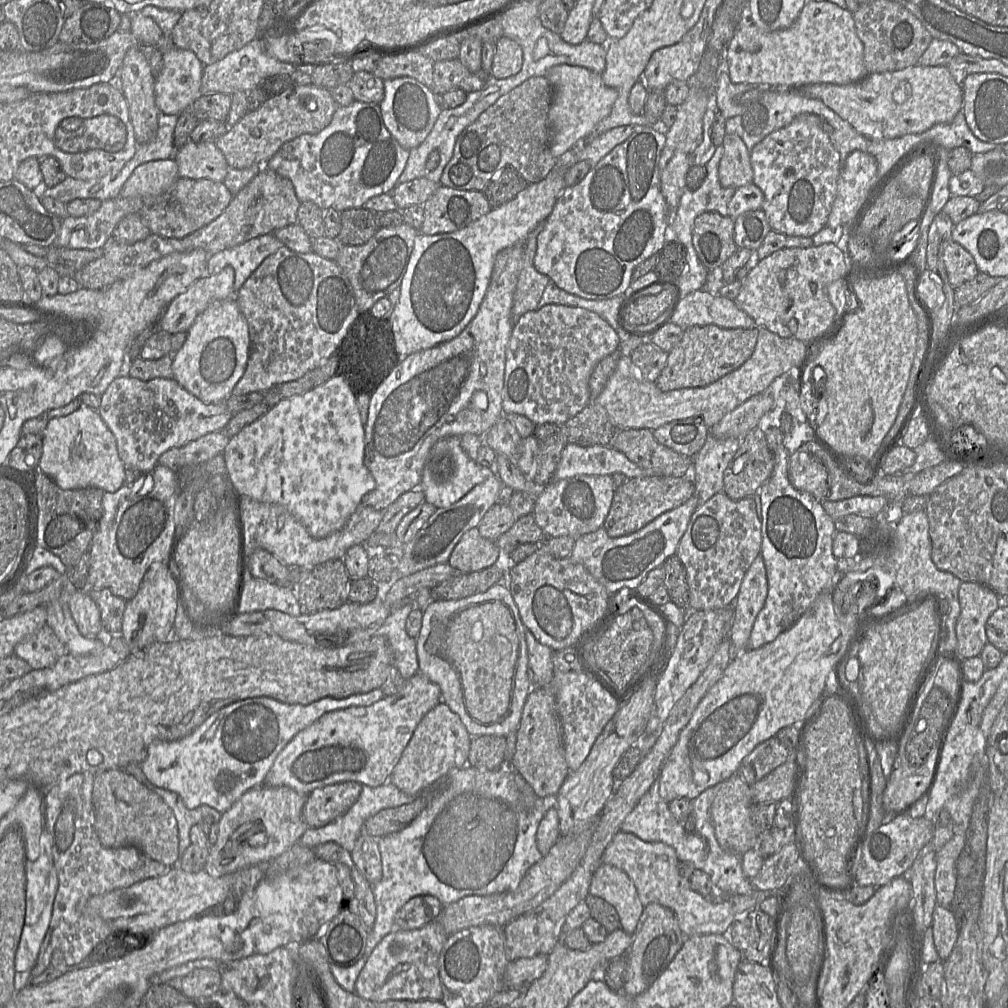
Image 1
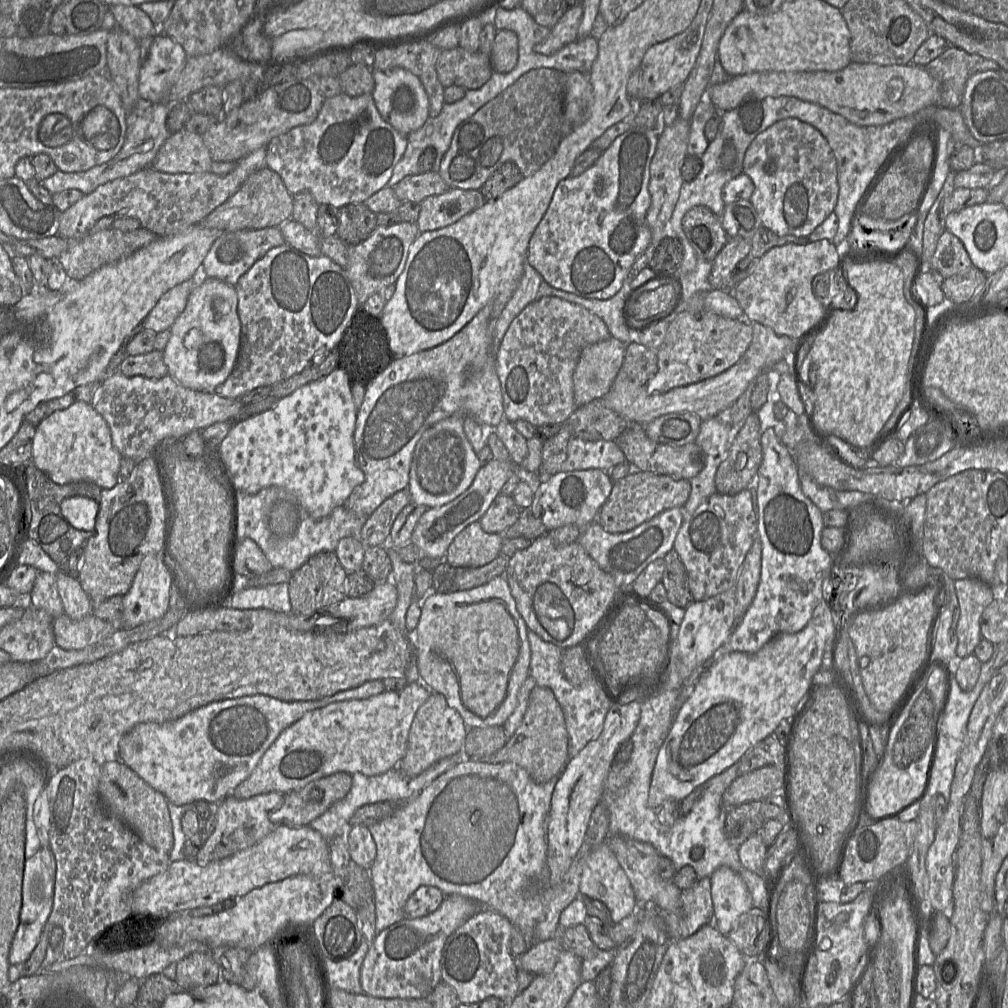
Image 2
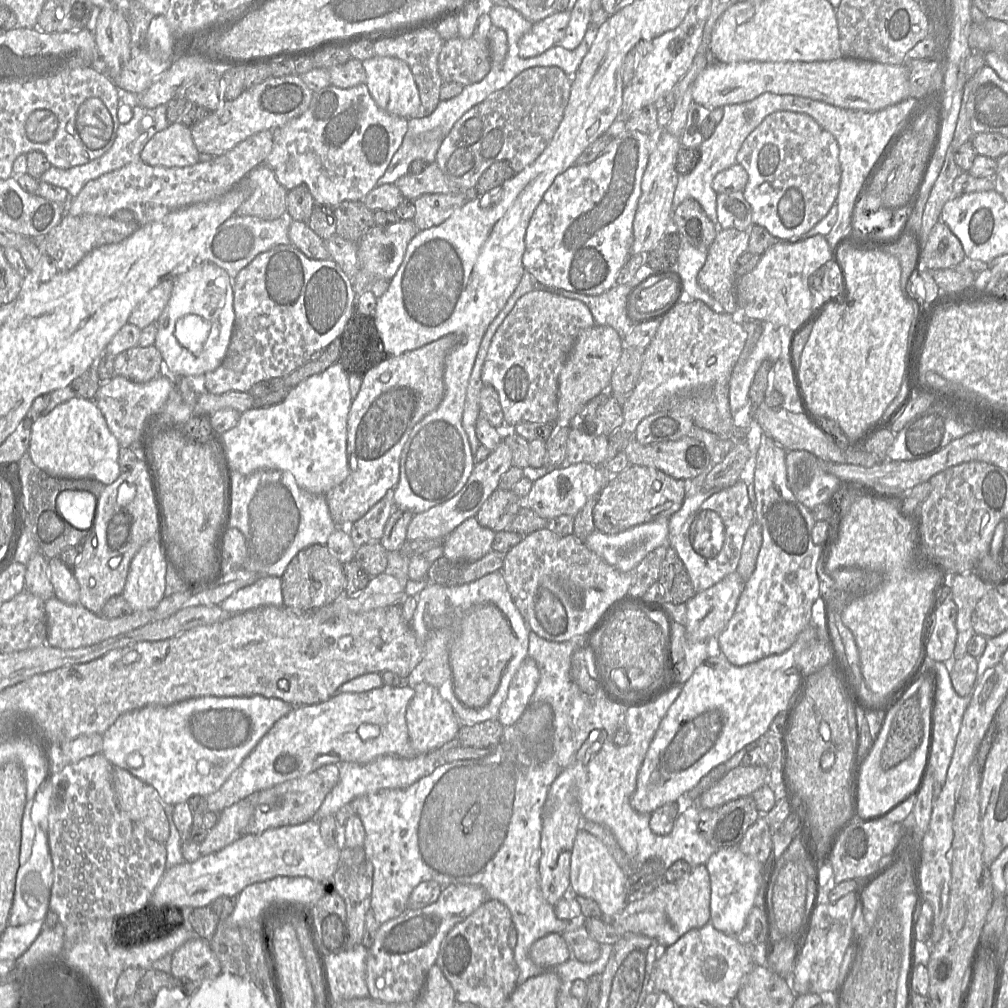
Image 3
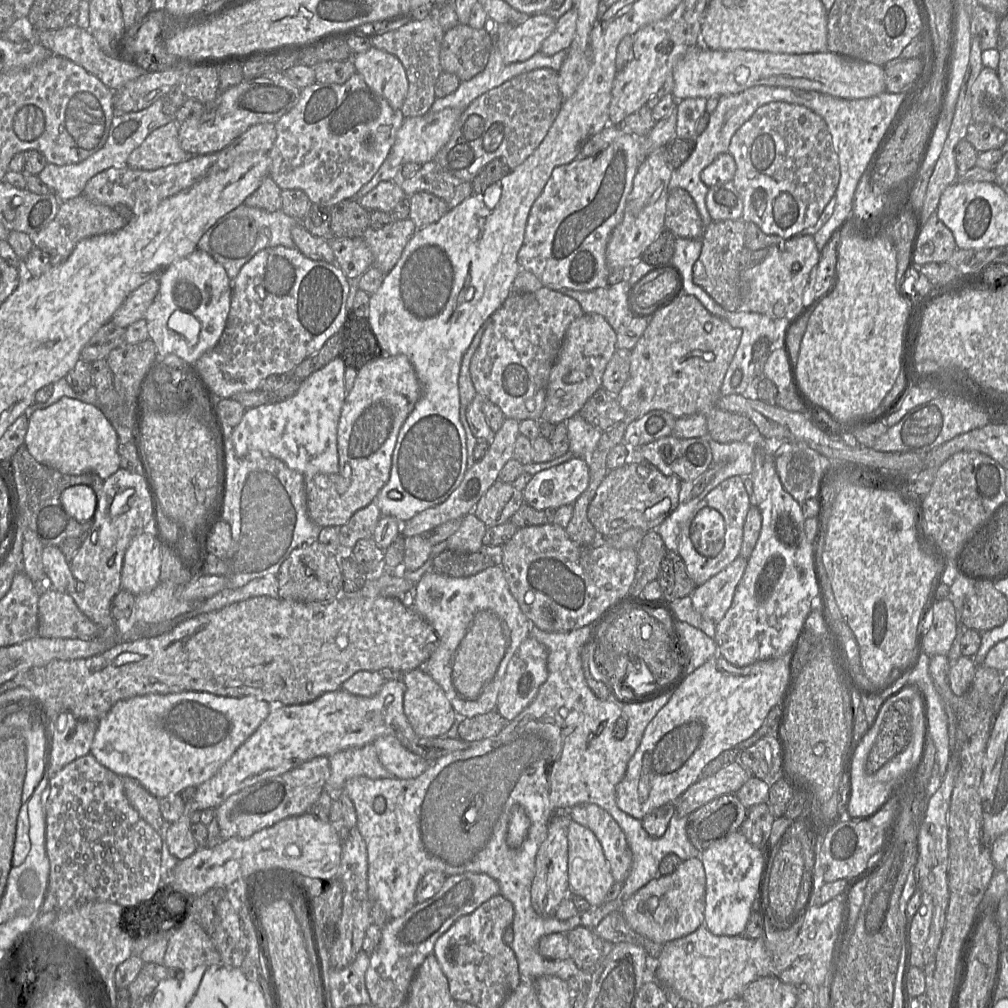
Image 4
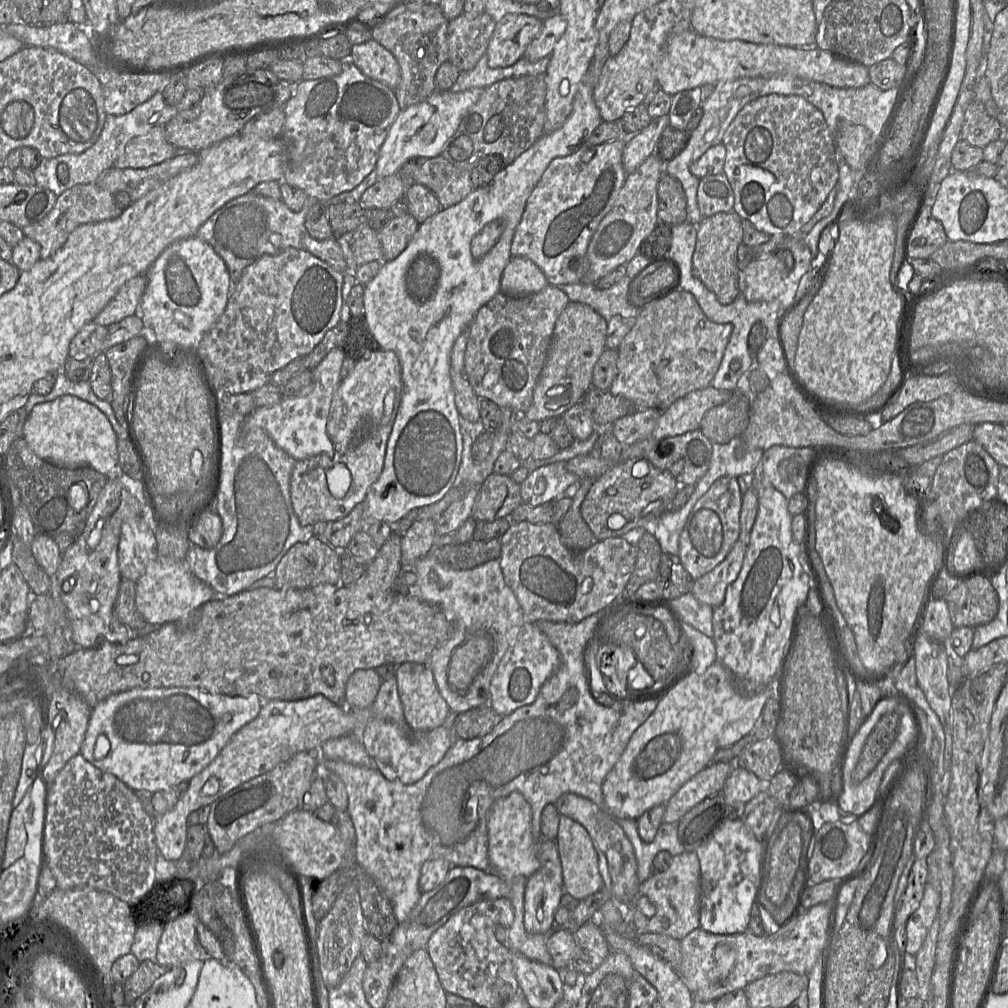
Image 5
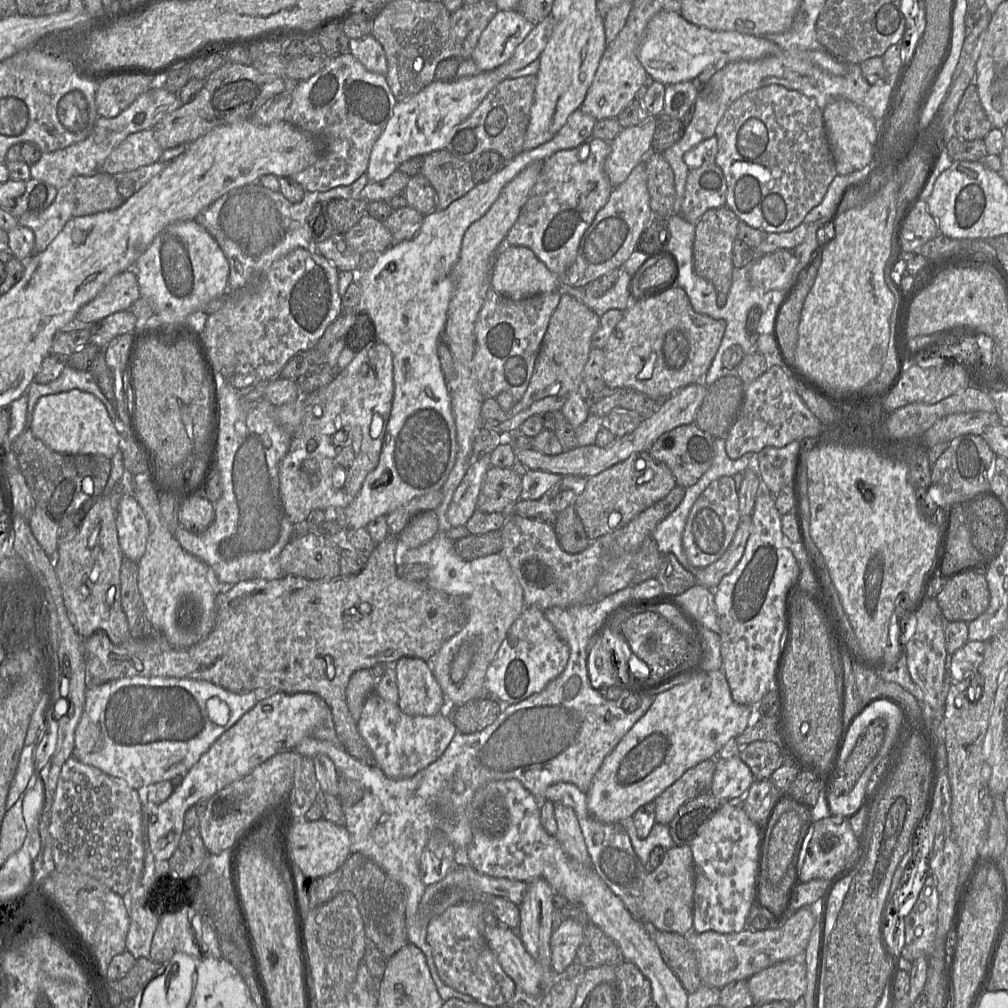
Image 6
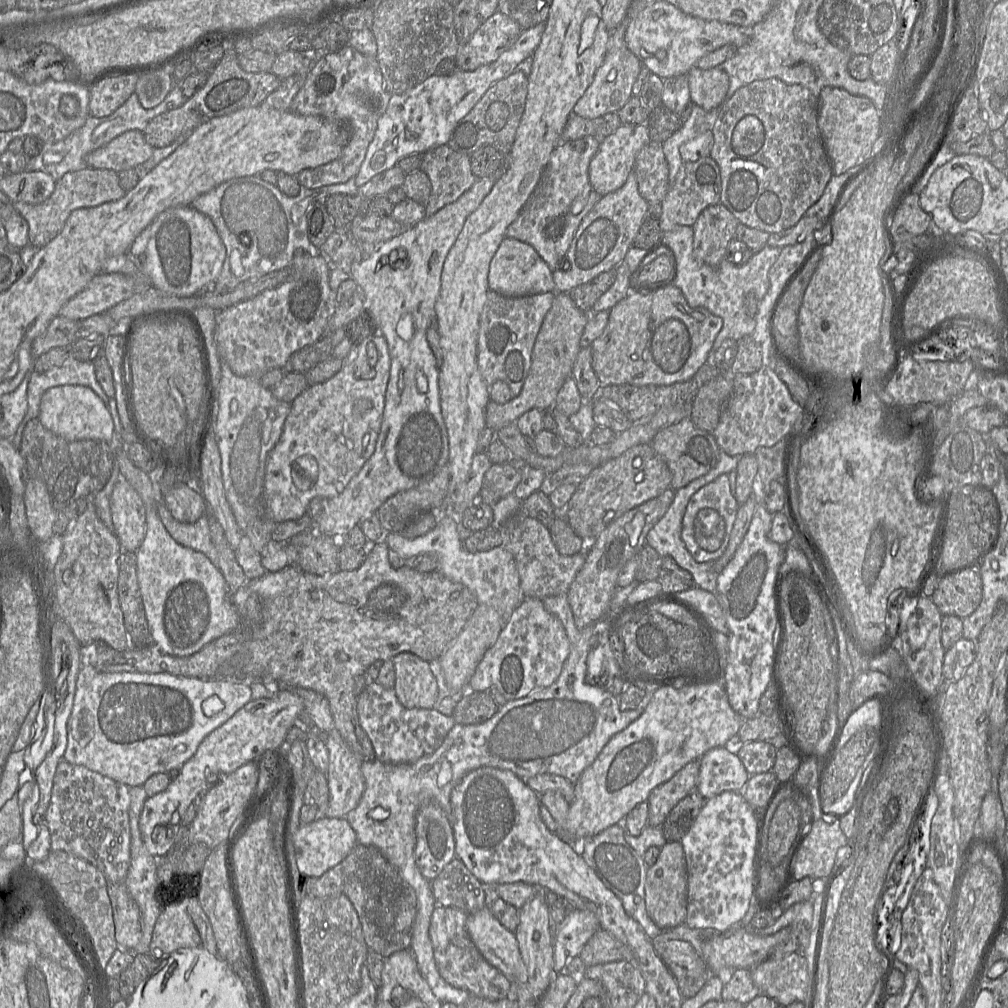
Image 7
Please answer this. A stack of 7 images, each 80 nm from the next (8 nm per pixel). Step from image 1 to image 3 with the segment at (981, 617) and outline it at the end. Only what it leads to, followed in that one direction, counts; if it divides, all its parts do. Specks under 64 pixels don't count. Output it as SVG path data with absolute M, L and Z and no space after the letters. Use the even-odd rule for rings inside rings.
M974 572L957 574L953 577L953 586L951 588L951 598L957 606L957 640L953 655L944 661L945 667L953 668L956 661L967 653L967 645L970 639L974 636L975 631L972 626L972 614L978 601L984 596L989 588L996 588L990 585L983 577L975 576Z

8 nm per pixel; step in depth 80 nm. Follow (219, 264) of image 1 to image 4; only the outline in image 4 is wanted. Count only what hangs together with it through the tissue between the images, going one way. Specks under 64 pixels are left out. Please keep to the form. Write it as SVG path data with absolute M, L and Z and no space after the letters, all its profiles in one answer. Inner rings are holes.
M243 203L221 217L202 235L198 243L198 249L208 253L224 267L230 280L230 286L233 289L241 268L256 253L277 246L294 248L292 229L299 223L301 221L285 214L282 210L269 212Z

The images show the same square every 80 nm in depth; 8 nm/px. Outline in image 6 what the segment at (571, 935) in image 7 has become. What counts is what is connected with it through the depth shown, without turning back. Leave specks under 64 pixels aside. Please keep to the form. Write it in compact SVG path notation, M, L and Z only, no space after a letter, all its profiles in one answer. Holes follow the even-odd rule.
M565 919L552 933L551 968L555 975L562 975L576 960L577 951L583 941L584 924L574 919Z

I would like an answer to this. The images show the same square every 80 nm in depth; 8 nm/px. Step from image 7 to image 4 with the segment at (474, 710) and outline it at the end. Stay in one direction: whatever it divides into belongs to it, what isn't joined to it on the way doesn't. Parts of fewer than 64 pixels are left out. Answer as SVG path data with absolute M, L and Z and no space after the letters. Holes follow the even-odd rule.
M496 710L459 719L458 737L468 742L477 742L495 736L508 722Z

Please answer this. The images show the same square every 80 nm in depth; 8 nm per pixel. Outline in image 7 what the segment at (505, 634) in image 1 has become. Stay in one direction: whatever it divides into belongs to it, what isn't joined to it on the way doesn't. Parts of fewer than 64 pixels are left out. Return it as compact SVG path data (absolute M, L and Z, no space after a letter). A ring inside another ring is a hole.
M439 513L434 529L423 536L408 539L402 533L386 533L383 540L402 559L421 554L434 554L438 560L437 571L447 579L465 585L476 597L477 608L461 632L449 642L438 659L433 662L440 670L445 684L456 697L468 690L468 684L485 652L497 641L513 611L523 600L520 577L512 554L498 546L488 551L470 553L463 547L457 531L459 520L452 513Z

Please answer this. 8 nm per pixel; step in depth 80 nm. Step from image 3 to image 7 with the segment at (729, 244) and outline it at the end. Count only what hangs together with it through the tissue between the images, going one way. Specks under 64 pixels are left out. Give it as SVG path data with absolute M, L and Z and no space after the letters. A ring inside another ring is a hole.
M722 203L705 208L693 225L694 257L710 267L718 267L726 259L727 247L736 237L739 223Z

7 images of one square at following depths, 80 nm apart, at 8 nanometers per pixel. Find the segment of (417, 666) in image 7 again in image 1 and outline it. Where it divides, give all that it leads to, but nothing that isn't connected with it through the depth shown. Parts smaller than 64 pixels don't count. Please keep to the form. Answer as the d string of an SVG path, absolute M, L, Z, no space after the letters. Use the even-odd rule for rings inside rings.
M441 701L417 725L389 781L406 794L418 795L439 778L468 764L471 739L460 717Z

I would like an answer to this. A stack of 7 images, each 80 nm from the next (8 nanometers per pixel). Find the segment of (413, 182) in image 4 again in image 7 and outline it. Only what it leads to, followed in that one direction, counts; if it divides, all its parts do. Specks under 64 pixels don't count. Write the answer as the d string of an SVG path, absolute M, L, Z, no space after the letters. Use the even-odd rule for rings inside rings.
M447 144L423 153L420 169L431 183L426 216L456 201L477 179L471 171L470 156L452 150Z

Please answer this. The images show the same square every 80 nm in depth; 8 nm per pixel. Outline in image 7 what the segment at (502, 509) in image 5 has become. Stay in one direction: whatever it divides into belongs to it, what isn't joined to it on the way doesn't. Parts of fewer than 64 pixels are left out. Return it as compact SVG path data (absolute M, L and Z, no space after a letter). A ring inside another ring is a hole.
M510 462L492 464L485 473L478 501L494 505L503 497L513 493L521 476L522 472Z

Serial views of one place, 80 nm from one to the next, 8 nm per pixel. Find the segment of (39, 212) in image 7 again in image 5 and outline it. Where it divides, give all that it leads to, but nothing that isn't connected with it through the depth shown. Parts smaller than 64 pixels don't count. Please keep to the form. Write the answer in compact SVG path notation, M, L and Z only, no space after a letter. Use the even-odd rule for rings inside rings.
M95 183L78 184L58 196L53 209L41 221L21 230L25 236L40 245L41 258L45 259L59 250L78 226L115 219L121 215L122 211L116 203L114 194Z

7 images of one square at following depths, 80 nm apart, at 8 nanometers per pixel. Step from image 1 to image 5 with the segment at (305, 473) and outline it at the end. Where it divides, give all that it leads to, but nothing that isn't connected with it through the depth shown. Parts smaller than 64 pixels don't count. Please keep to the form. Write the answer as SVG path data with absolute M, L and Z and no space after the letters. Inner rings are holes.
M342 349L330 351L313 371L313 388L302 396L283 398L278 404L269 407L256 407L250 417L252 422L261 427L274 443L287 452L296 461L319 454L334 455L334 447L327 434L327 420L334 393L338 389L342 377L341 365L345 359Z

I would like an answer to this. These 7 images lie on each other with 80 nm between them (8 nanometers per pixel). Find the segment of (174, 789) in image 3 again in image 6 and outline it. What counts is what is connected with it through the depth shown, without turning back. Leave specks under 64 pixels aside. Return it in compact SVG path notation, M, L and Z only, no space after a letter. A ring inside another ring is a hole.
M134 676L107 682L98 686L89 686L86 691L84 711L75 730L75 746L72 756L80 762L96 767L114 778L124 780L132 789L138 790L159 781L171 780L177 775L185 775L199 761L200 757L210 746L246 712L253 708L258 701L253 691L234 693L211 682L189 678Z

